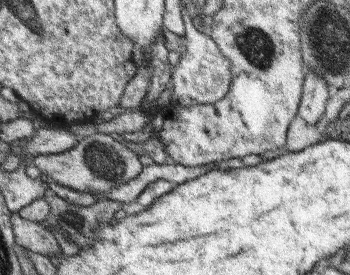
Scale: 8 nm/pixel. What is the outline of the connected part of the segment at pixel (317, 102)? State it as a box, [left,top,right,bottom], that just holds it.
[297,71,327,124]

